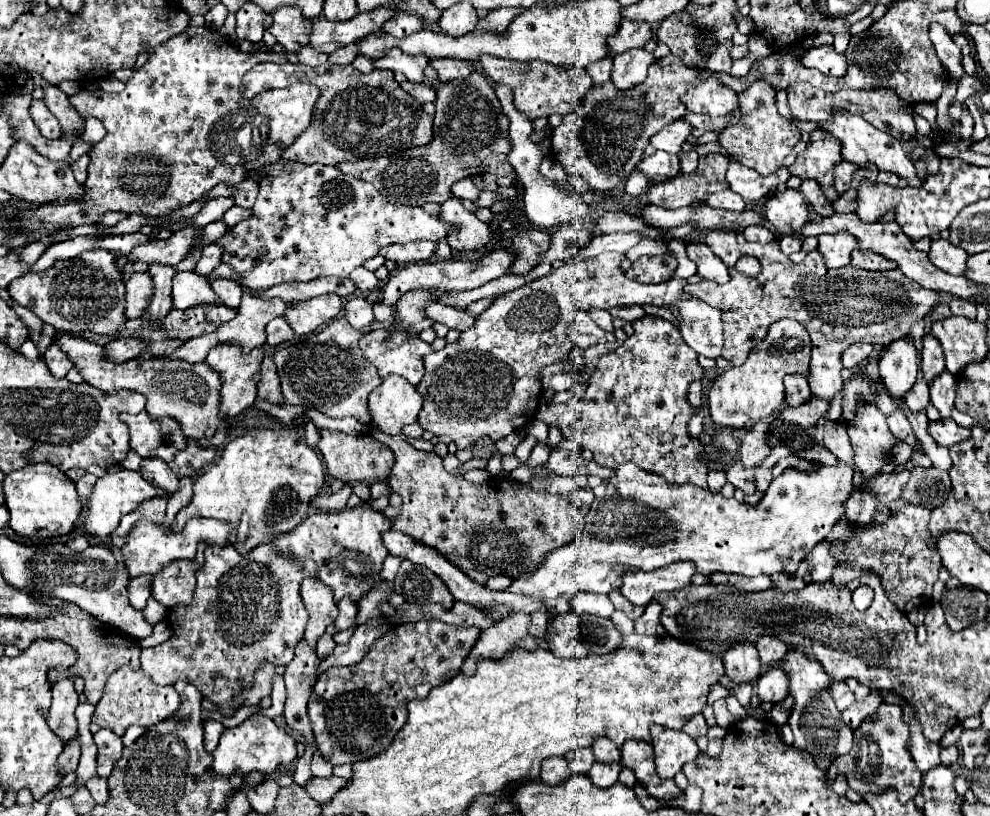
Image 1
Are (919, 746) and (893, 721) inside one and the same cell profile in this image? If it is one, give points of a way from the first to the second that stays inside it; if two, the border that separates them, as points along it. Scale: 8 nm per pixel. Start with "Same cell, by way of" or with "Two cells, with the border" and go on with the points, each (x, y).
Two cells, with the border (885, 703), (901, 707), (903, 719), (909, 726), (909, 753), (911, 753), (914, 764), (924, 774)

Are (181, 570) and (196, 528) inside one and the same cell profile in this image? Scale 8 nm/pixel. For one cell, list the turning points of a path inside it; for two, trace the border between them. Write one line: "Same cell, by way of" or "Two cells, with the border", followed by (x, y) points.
Two cells, with the border (153, 576), (154, 574), (158, 574), (160, 570), (163, 570), (166, 566), (169, 566), (171, 563), (174, 563), (175, 561), (194, 560)

